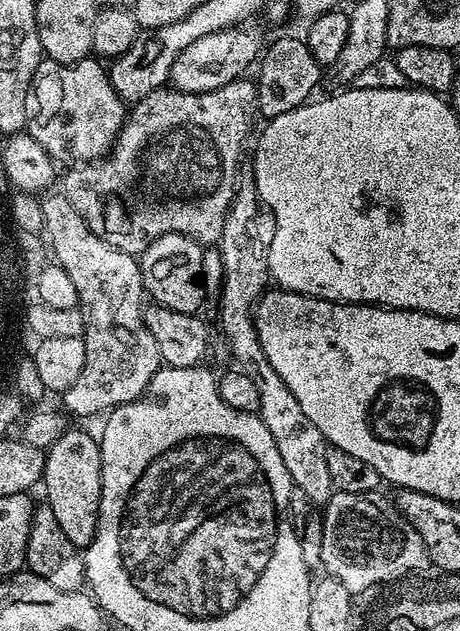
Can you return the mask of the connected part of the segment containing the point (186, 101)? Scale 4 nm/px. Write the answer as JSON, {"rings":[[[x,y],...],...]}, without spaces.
{"rings":[[[246,77],[237,78],[234,82],[225,84],[213,92],[201,92],[200,94],[181,92],[174,88],[160,88],[149,92],[149,96],[145,96],[140,102],[136,102],[130,107],[128,116],[123,122],[123,130],[117,136],[115,145],[111,147],[109,156],[104,156],[94,162],[72,165],[68,169],[71,171],[64,178],[62,175],[62,193],[66,194],[76,204],[87,202],[87,206],[85,205],[85,217],[91,223],[92,229],[102,232],[104,240],[109,244],[113,244],[118,250],[124,250],[126,254],[134,254],[136,256],[142,254],[144,248],[154,238],[159,238],[162,234],[188,234],[189,237],[203,244],[218,243],[221,236],[221,228],[225,224],[227,209],[235,195],[237,179],[241,173],[239,157],[243,154],[243,145],[246,144],[247,133],[251,130],[251,117],[256,117],[257,114],[257,103],[255,101],[257,86],[254,81],[247,81]]]}

